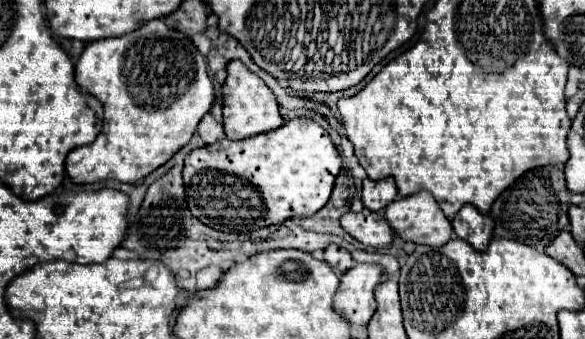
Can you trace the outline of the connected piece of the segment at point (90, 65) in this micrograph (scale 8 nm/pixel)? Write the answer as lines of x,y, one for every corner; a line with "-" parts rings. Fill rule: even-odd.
161,19
149,21
123,37
87,43
75,65
75,81
83,93
97,97
105,111
103,127
97,139
91,145
77,147
67,155
65,171
77,185
89,185
97,181
141,181
157,167
165,165
179,149
191,141
199,121
215,101
213,81
207,75
205,57
195,49
189,37
169,29

